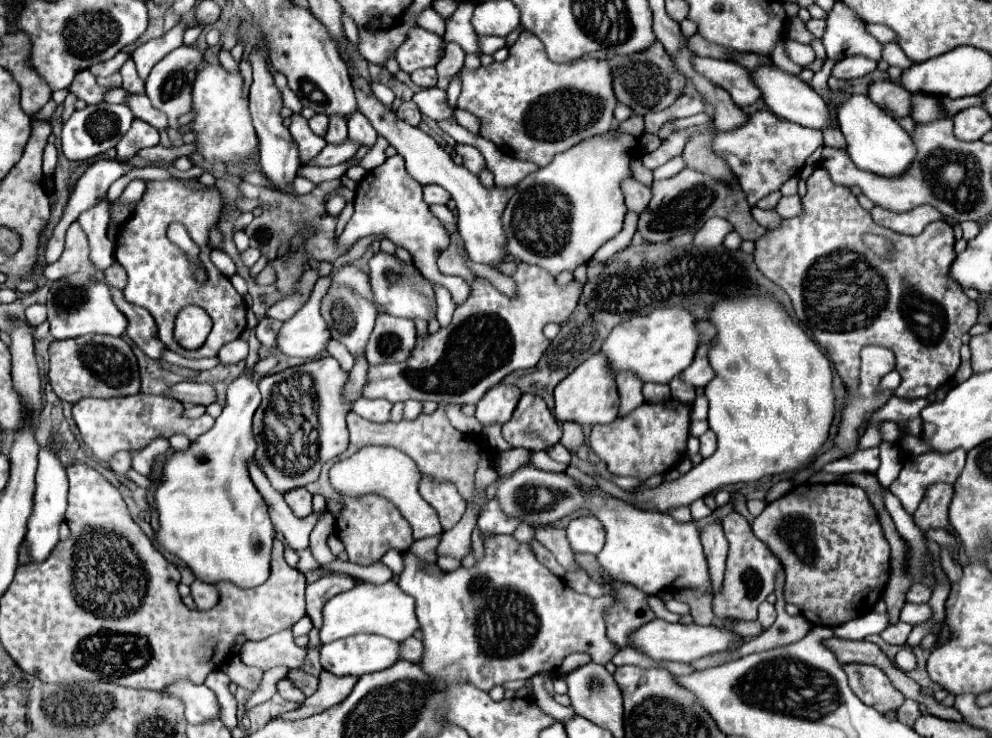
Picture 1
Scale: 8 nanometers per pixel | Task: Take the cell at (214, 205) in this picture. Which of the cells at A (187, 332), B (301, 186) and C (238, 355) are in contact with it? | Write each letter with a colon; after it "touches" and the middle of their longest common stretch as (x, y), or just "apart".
A: touches (208, 333)
B: apart
C: touches (225, 344)

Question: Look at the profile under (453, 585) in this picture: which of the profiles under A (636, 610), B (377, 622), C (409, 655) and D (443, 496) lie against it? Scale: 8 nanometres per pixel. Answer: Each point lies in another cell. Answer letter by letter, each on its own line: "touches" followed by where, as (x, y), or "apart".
A: touches (605, 621)
B: touches (414, 603)
C: touches (423, 651)
D: apart

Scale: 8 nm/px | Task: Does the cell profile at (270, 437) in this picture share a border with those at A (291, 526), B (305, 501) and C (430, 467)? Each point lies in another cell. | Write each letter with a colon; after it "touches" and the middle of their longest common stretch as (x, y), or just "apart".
A: touches (268, 480)
B: touches (293, 488)
C: touches (348, 435)

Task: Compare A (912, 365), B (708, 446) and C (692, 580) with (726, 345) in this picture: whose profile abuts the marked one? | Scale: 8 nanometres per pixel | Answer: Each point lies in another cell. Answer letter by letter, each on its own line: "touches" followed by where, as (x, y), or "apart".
A: touches (824, 352)
B: touches (716, 442)
C: touches (651, 510)

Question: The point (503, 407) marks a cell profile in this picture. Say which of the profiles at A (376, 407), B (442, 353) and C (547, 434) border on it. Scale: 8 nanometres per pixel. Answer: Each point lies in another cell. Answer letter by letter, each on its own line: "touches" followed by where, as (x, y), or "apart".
A: apart
B: touches (487, 391)
C: touches (513, 410)

